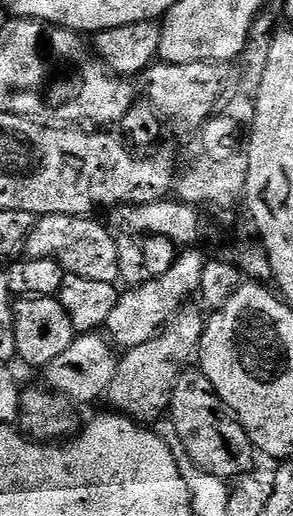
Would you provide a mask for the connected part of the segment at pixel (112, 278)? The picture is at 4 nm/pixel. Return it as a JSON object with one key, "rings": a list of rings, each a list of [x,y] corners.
{"rings":[[[67,214],[40,217],[37,225],[31,230],[31,234],[27,234],[24,255],[31,260],[47,258],[59,262],[61,269],[70,276],[92,278],[94,282],[117,284],[121,276],[114,233],[109,233],[99,221],[93,219],[97,218]]]}

